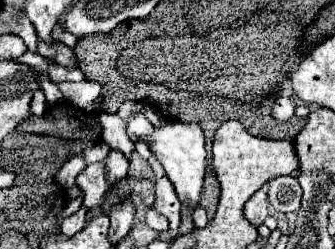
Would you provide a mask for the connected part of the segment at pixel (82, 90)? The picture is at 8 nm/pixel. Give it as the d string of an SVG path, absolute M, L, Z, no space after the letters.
M82 81L82 83L58 83L58 89L74 107L84 109L90 101L100 97L100 83L96 81Z

